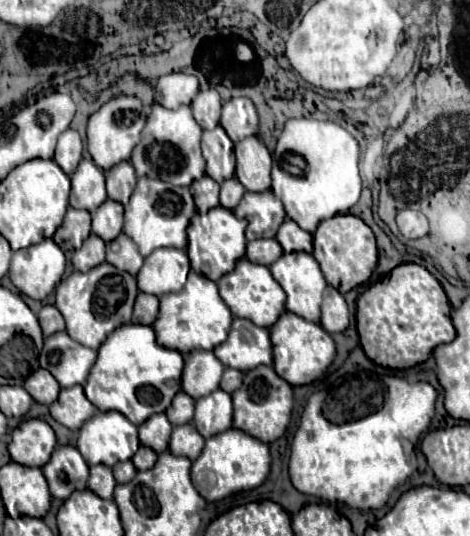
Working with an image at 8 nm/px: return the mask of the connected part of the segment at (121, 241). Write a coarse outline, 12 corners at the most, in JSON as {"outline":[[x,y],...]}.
{"outline":[[121,233],[107,243],[107,263],[137,275],[143,257]]}

